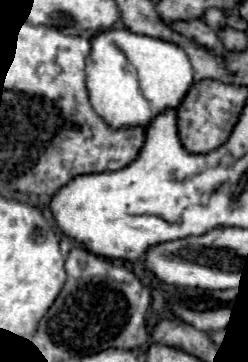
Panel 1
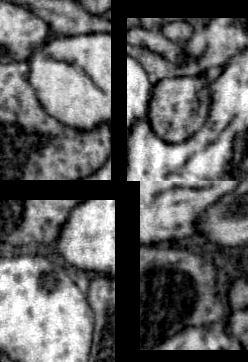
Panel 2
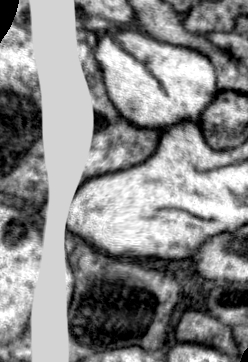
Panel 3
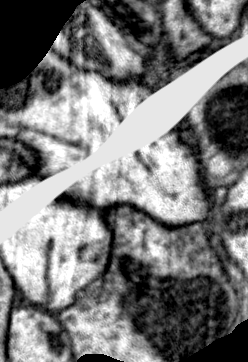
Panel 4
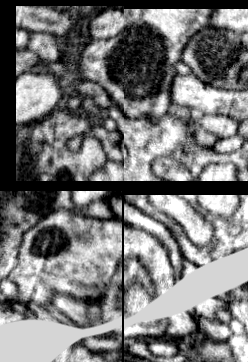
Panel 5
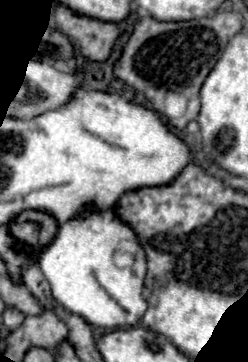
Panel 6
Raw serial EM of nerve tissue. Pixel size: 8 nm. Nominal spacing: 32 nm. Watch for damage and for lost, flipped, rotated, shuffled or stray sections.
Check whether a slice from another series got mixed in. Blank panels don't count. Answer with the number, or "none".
5

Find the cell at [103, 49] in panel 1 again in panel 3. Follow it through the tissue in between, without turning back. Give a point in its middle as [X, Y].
[170, 82]

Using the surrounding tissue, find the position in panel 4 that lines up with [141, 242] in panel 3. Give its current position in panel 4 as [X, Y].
[178, 157]

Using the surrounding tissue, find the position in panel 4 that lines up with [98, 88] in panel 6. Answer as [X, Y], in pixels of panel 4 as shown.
[149, 80]

